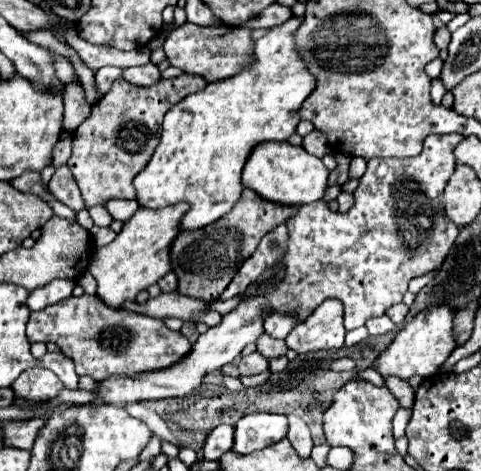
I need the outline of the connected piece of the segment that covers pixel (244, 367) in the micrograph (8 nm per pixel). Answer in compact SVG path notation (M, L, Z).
M254 352L250 356L242 356L238 362L238 370L240 376L252 376L252 374L260 374L264 370L268 370L268 362L260 352Z

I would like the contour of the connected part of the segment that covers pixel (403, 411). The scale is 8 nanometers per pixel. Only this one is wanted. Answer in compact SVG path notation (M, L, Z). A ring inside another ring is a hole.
M400 408L400 410L396 412L396 416L394 416L394 420L392 420L392 430L394 430L394 436L396 436L396 438L404 436L404 430L406 430L406 426L408 426L408 422L410 422L410 416L412 416L412 412L410 412L408 408Z

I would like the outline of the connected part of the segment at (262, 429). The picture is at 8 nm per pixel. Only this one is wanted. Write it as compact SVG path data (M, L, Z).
M258 412L248 414L238 420L236 424L236 440L234 452L236 454L250 454L260 448L268 448L286 438L288 420L282 414Z

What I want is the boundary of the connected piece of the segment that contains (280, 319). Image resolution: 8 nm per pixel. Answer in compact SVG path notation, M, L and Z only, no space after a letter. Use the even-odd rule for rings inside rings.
M270 316L266 320L266 332L272 336L272 338L286 338L290 334L290 330L294 328L294 322L286 316Z

